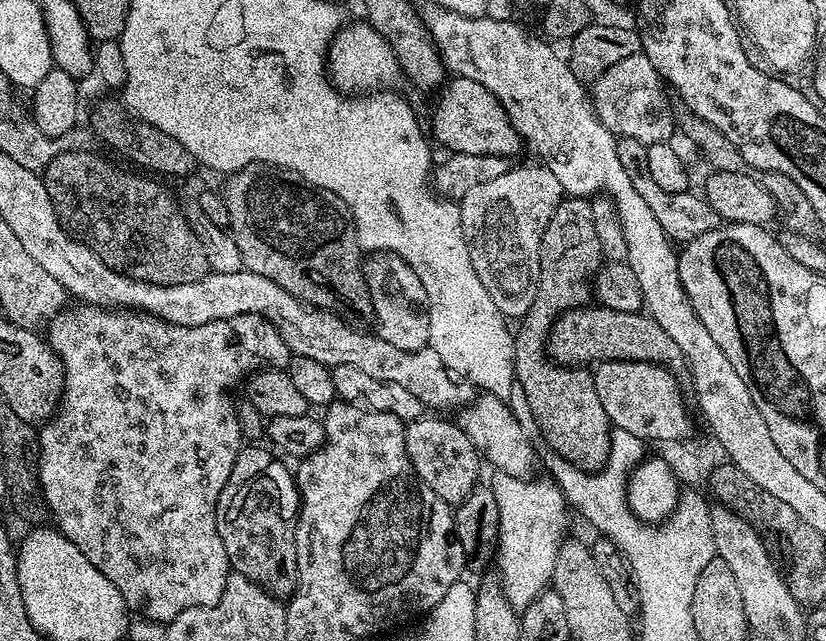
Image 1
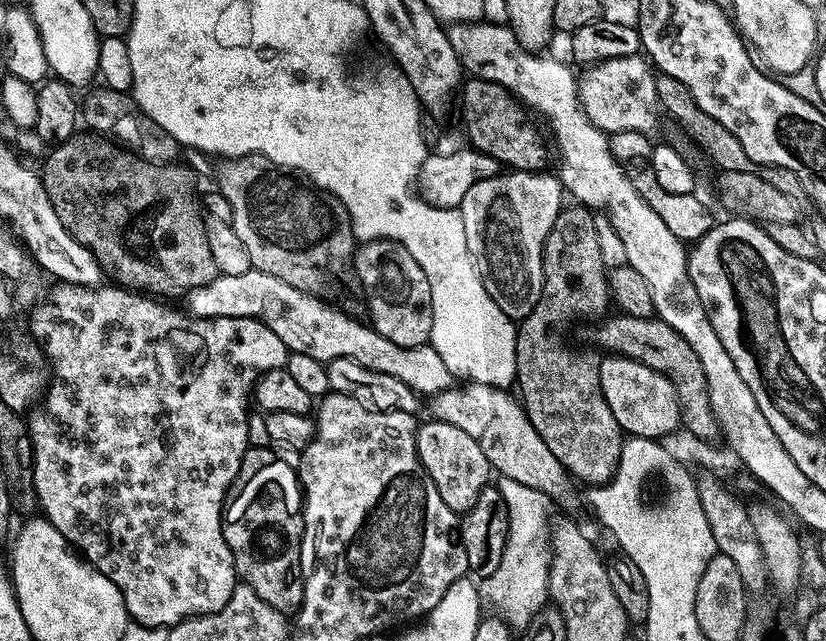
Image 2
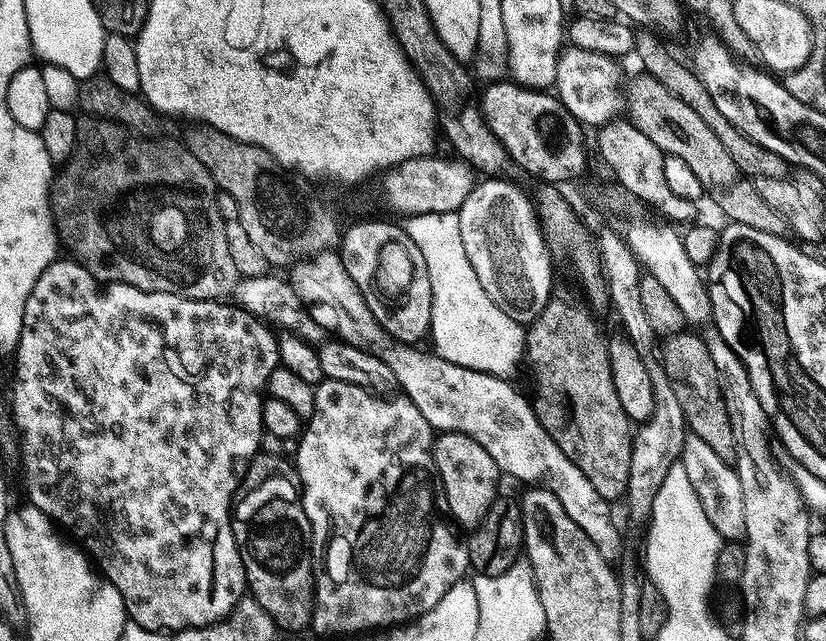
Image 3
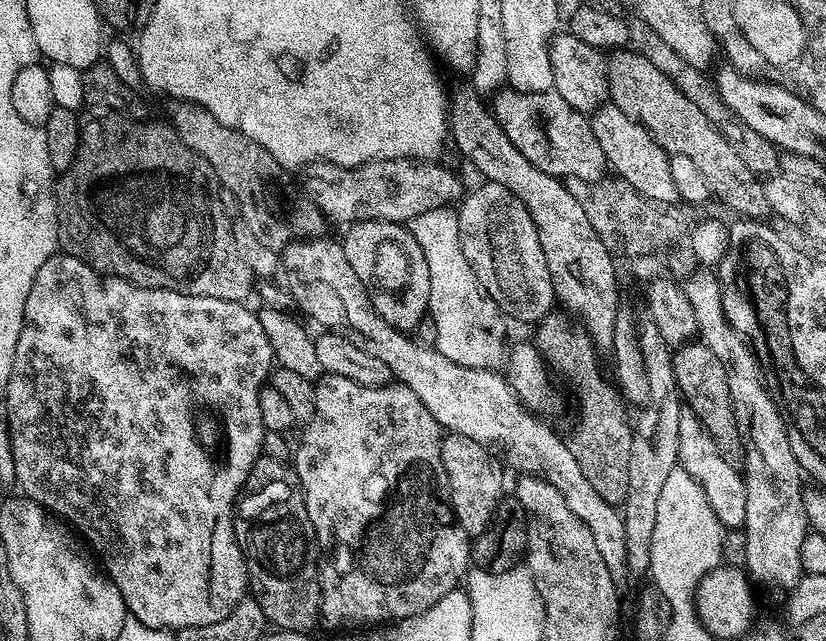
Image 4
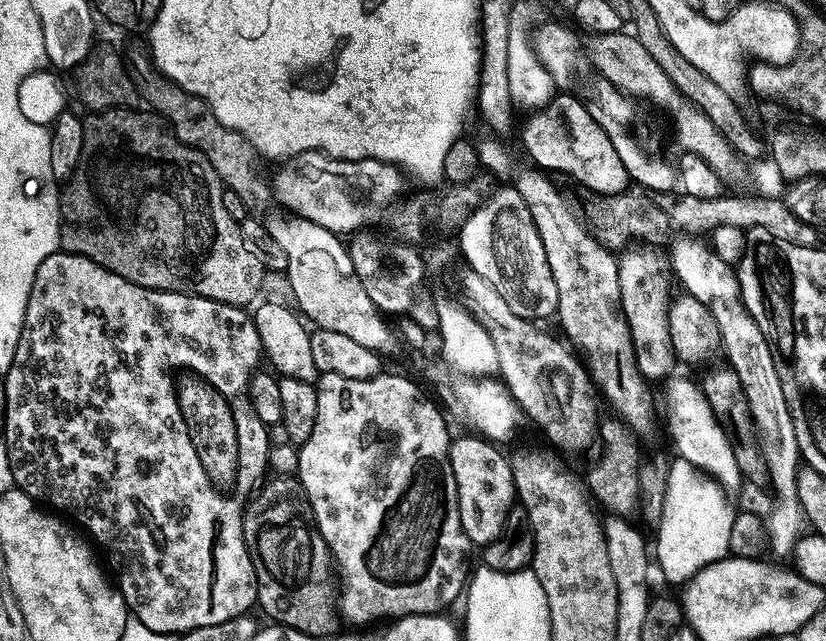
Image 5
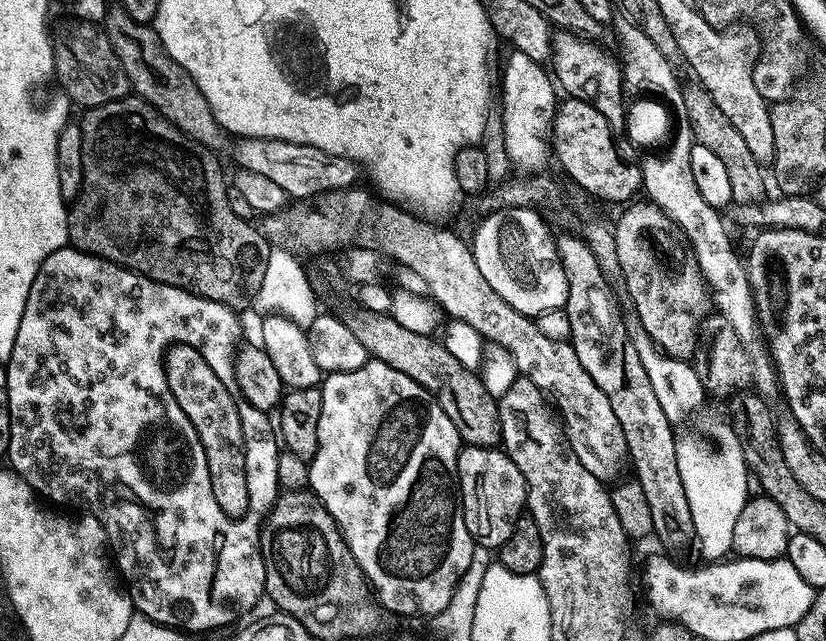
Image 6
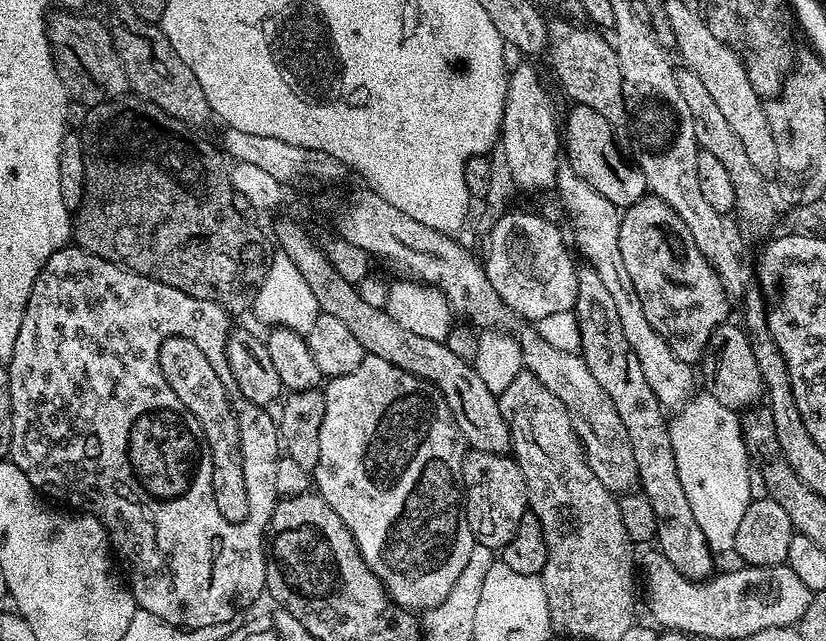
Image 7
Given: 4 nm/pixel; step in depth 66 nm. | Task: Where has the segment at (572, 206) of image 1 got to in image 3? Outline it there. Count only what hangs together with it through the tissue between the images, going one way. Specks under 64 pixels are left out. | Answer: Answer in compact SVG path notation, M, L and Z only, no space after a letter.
M560 294L553 295L548 305L527 325L524 338L526 360L532 363L532 376L536 379L536 396L532 400L532 408L536 412L538 422L548 433L550 438L586 474L590 486L602 494L602 498L609 502L618 501L625 495L630 478L630 458L634 428L631 428L630 417L622 410L622 404L616 393L612 381L612 361L610 351L604 345L604 336L592 317L588 308L583 308L576 300L567 300Z

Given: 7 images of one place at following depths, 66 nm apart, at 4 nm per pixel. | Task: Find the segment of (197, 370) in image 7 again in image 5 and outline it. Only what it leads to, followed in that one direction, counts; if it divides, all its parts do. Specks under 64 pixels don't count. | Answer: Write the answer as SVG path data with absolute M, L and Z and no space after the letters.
M195 374L184 375L186 376L181 380L179 377L175 381L176 401L188 427L190 438L194 442L198 462L202 462L202 470L206 470L206 478L210 478L214 487L221 490L231 489L238 474L238 437L231 406L203 377Z

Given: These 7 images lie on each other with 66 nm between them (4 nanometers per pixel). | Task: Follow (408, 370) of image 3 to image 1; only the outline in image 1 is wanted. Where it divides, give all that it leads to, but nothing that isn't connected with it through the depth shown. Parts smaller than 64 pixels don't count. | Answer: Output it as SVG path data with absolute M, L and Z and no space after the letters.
M480 394L480 397L458 417L460 429L474 442L477 452L485 461L496 467L497 473L505 476L533 475L532 467L536 464L536 448L532 445L529 429L519 424L507 403L501 397L491 394Z

